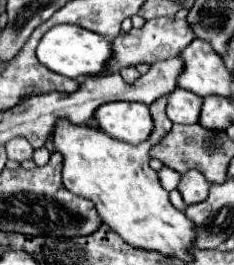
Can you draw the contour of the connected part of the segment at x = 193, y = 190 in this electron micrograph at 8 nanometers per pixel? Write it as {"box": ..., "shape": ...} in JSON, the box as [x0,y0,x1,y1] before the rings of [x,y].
{"box":[177,169,209,205],"shape":[[[191,169],[191,171],[181,175],[181,181],[179,181],[177,189],[179,189],[179,193],[181,193],[181,197],[183,197],[183,201],[187,205],[205,201],[207,195],[209,195],[207,179],[199,171],[195,171],[195,169]]]}

